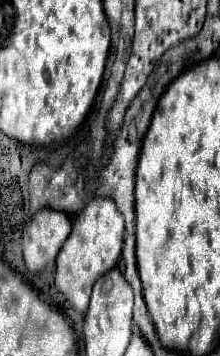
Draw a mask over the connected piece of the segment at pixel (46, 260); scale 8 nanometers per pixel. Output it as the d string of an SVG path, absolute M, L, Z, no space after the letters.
M50 208L36 212L32 222L26 226L28 236L22 236L26 268L30 272L40 272L54 262L70 232L72 222L64 212Z

